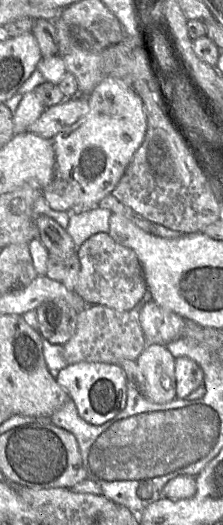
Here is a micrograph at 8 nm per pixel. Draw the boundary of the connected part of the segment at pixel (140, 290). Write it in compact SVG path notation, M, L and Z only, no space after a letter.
M97 233L77 249L80 271L75 292L87 304L104 305L121 311L133 309L148 290L143 268L136 253L110 236Z

